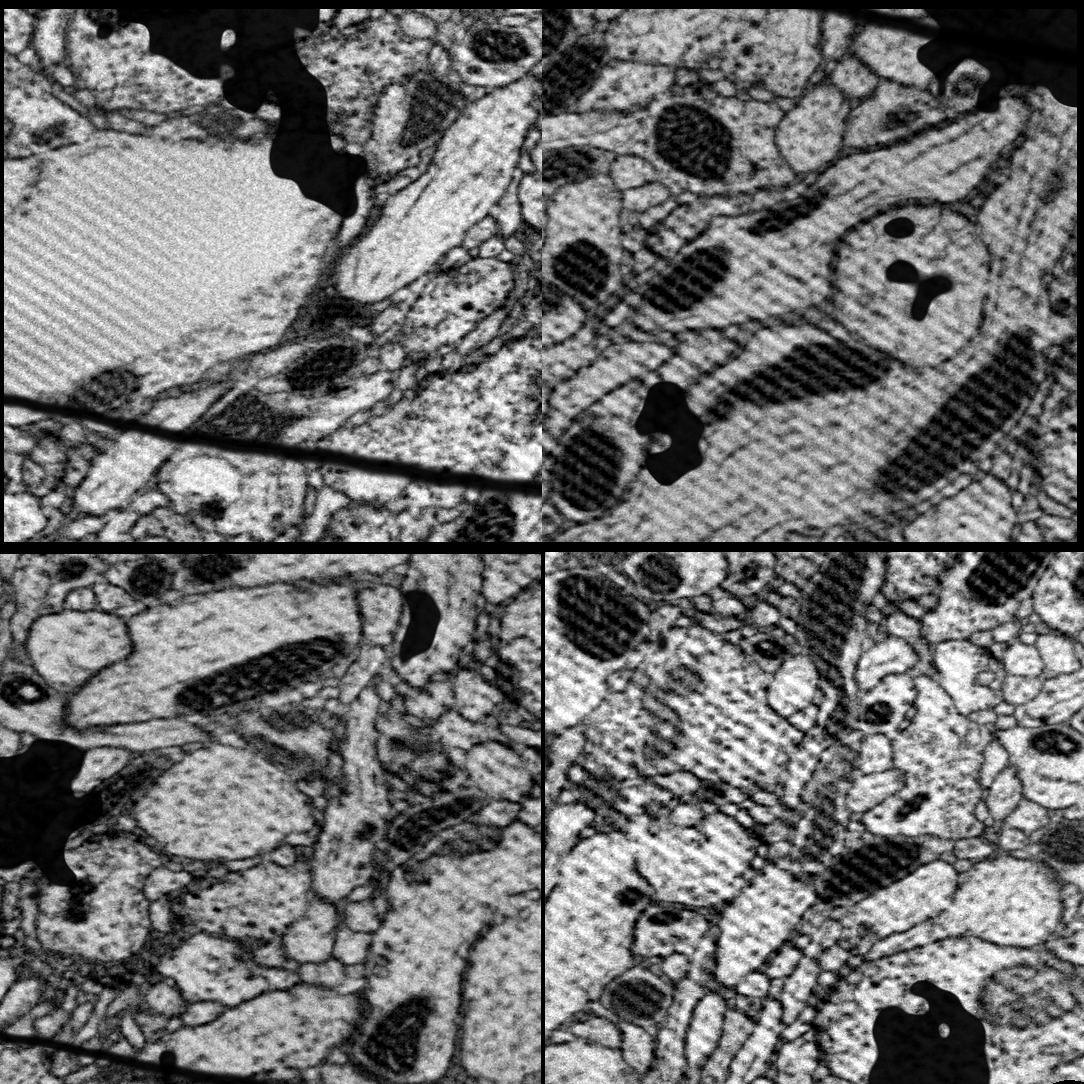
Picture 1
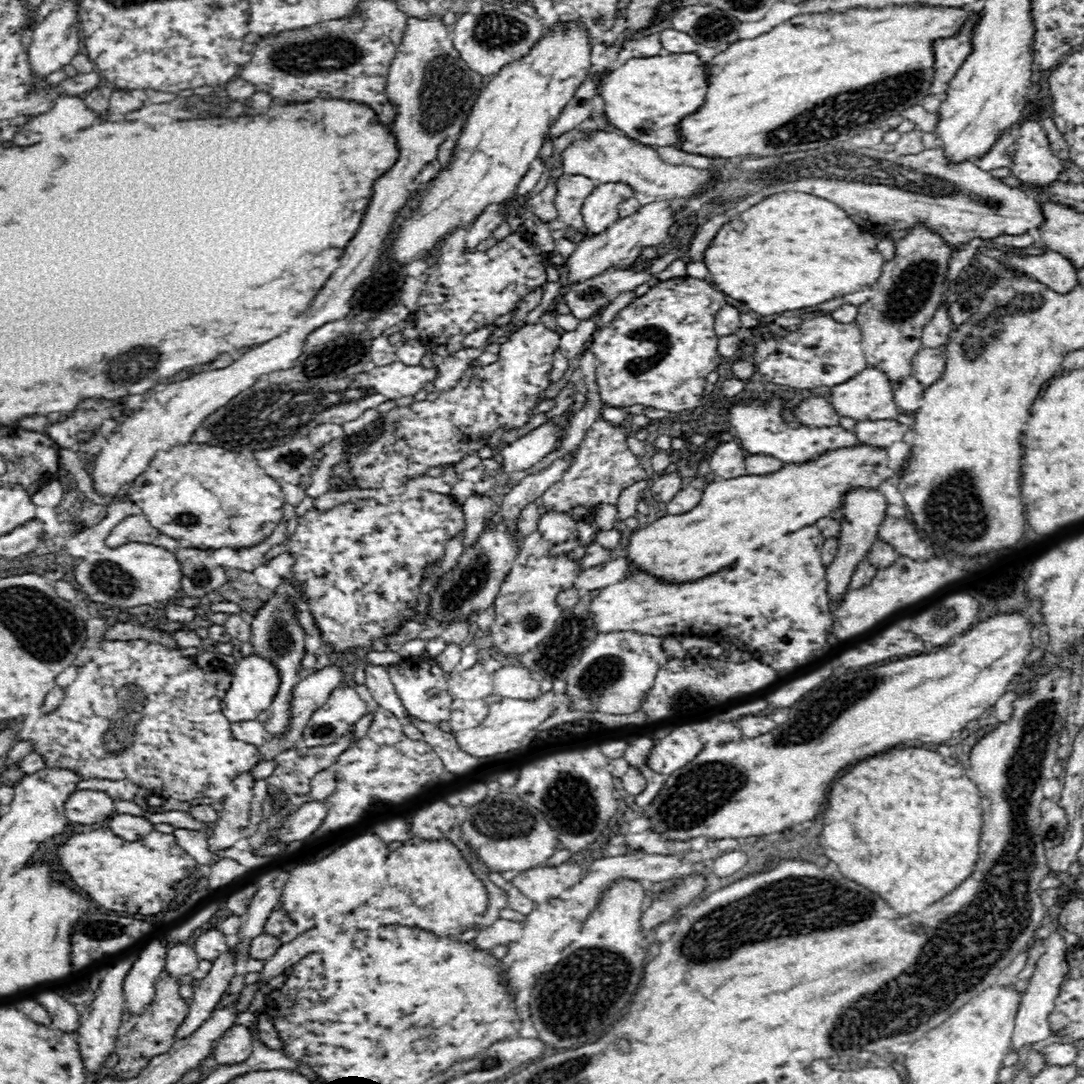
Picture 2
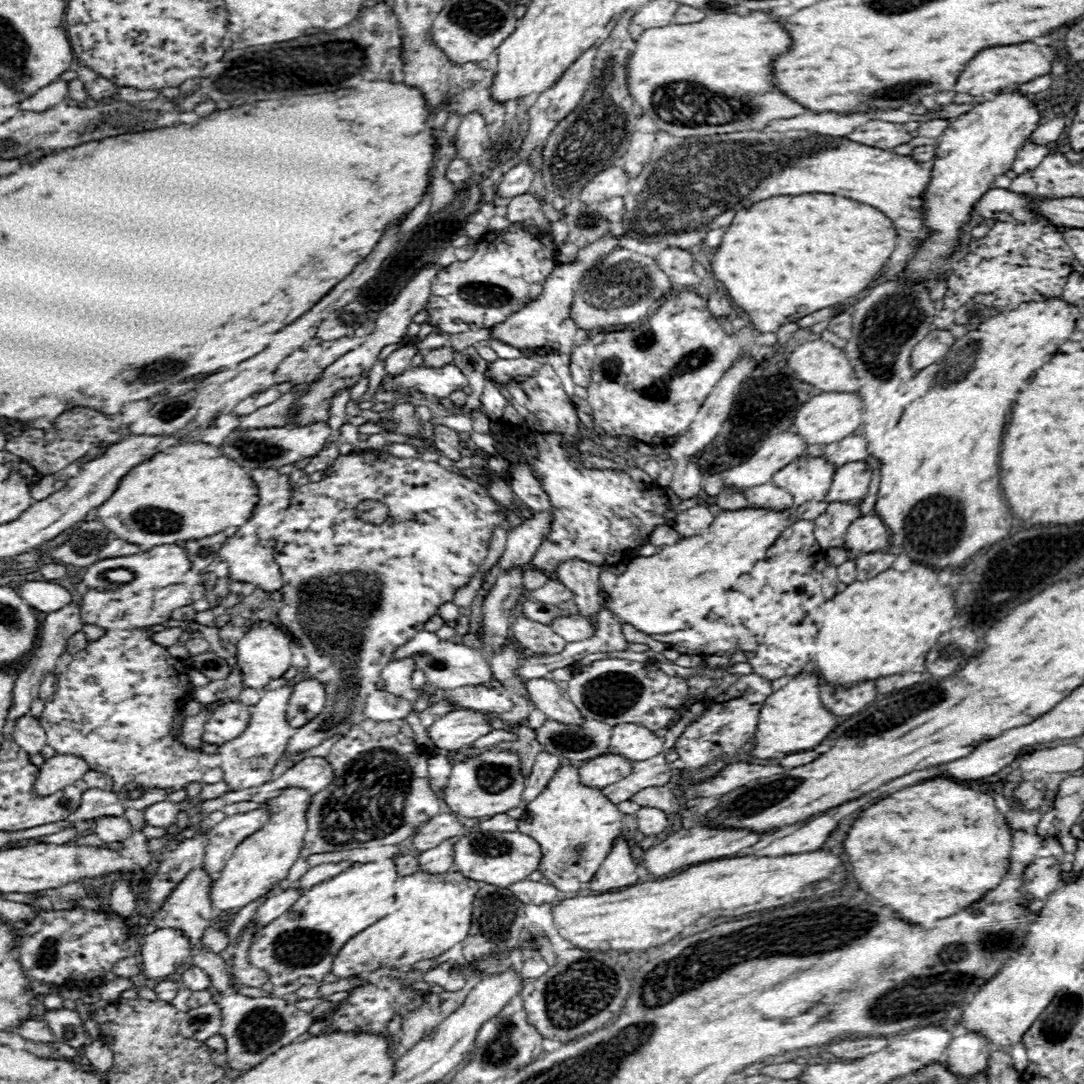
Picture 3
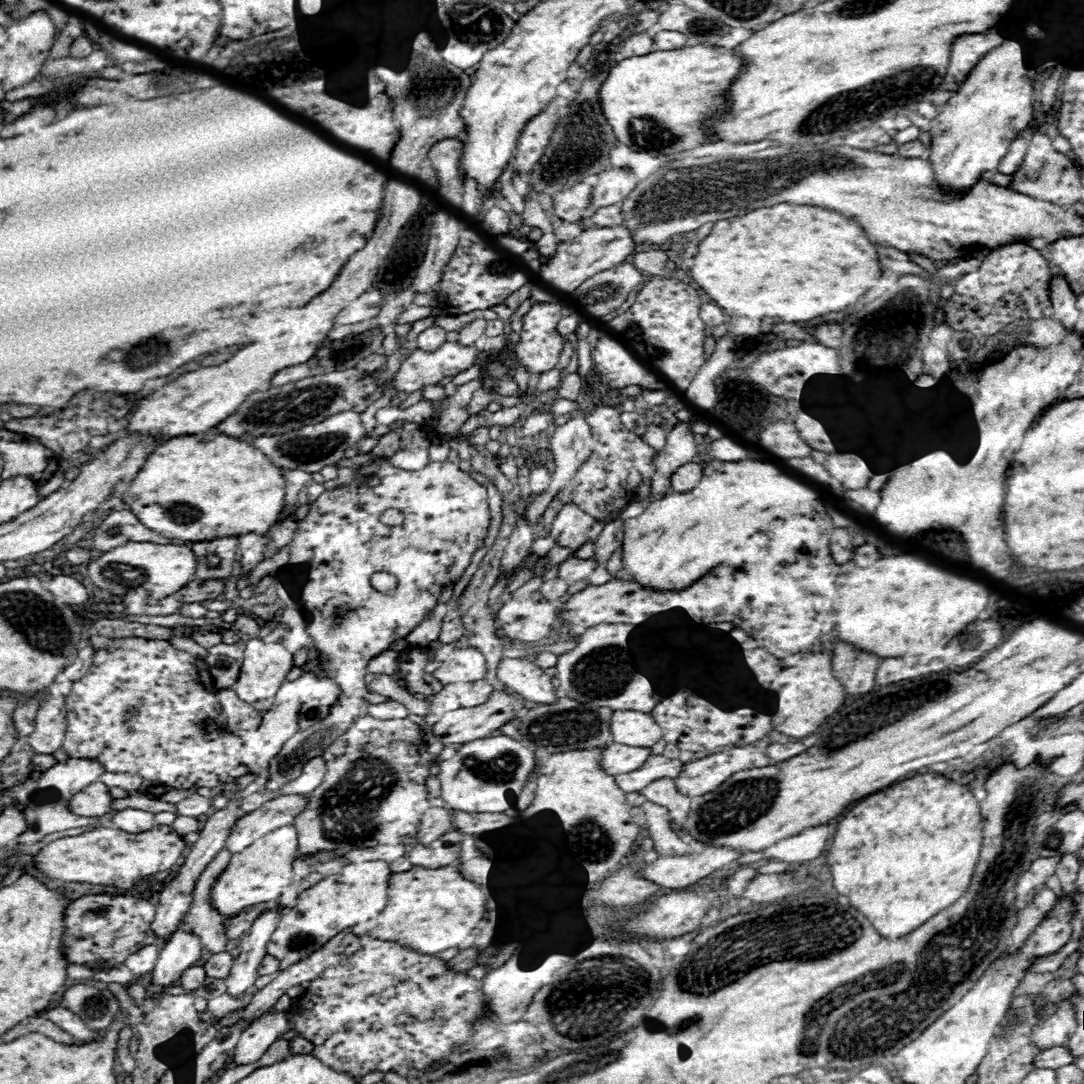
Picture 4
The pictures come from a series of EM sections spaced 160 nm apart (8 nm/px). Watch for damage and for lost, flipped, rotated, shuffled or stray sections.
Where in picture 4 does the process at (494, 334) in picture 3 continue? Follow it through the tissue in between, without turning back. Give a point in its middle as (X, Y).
(598, 249)

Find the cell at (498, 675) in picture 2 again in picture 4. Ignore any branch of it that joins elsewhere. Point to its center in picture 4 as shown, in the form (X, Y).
(524, 676)

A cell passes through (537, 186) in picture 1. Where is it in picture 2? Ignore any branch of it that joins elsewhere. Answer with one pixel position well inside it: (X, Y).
(572, 191)

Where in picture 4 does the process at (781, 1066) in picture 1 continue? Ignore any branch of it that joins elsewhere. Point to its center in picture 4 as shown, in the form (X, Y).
(265, 1031)

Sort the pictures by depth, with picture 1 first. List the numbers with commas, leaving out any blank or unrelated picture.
1, 2, 4, 3

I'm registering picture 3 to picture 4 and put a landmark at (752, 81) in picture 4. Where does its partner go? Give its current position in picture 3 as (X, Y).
(764, 58)

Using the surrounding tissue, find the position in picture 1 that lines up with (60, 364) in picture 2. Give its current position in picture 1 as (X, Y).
(46, 383)

